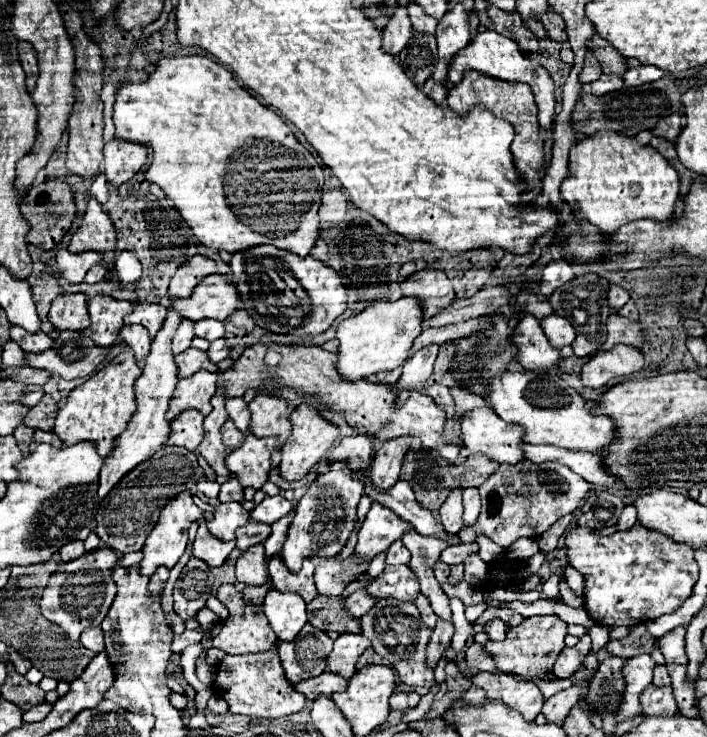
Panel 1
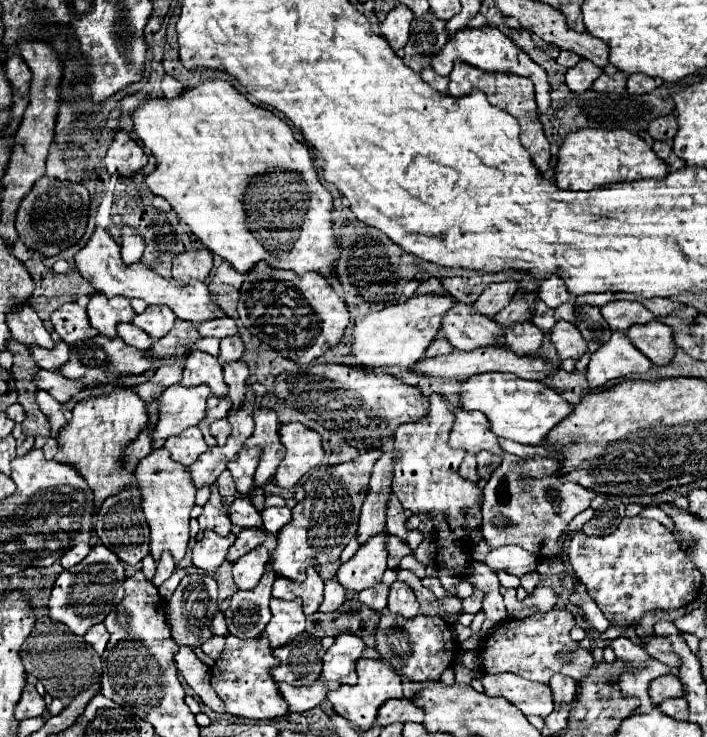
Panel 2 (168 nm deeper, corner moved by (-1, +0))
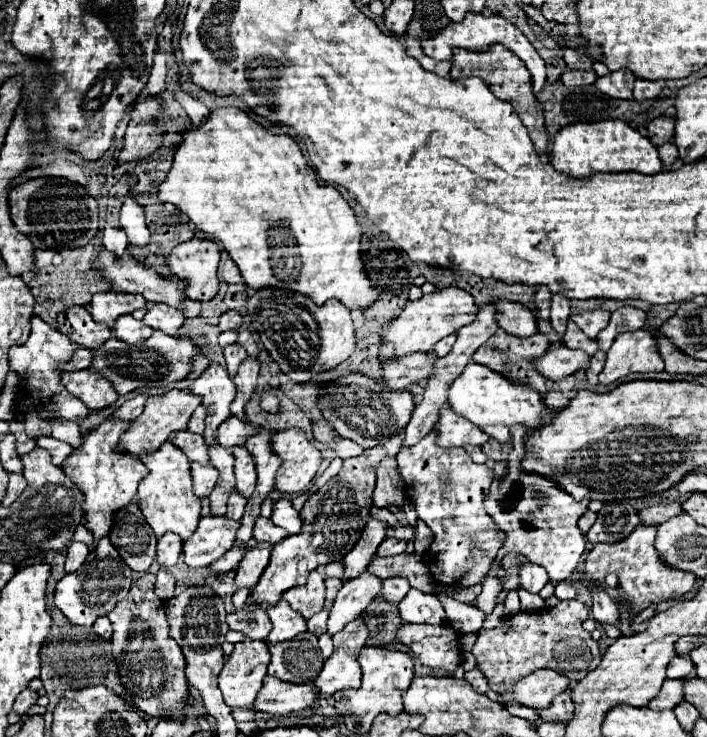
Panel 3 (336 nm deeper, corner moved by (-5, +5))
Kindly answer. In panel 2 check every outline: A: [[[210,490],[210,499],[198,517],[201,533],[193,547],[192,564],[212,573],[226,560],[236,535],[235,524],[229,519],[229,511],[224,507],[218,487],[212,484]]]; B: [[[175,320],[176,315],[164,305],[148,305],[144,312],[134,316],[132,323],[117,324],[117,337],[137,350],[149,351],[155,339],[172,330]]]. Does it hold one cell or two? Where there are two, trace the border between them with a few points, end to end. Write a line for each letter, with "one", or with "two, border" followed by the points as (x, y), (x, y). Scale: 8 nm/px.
A: two, border (201, 532), (204, 529), (212, 529), (223, 536), (234, 532)
B: two, border (130, 323), (143, 329), (154, 339)

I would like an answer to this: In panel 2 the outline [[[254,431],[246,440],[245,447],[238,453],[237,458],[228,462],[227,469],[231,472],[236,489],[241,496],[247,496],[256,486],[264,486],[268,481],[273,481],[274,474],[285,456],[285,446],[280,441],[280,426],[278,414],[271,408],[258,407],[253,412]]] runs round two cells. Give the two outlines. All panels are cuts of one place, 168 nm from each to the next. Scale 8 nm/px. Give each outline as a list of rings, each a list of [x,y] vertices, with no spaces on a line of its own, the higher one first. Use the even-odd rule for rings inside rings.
[[[258,407],[253,412],[254,431],[246,440],[245,447],[261,449],[260,463],[257,465],[254,480],[256,486],[264,486],[273,481],[274,474],[285,456],[285,446],[280,441],[278,414],[271,408]]]
[[[243,447],[237,458],[228,462],[227,469],[231,472],[236,489],[241,496],[247,496],[255,485],[255,472],[260,463],[259,447]]]

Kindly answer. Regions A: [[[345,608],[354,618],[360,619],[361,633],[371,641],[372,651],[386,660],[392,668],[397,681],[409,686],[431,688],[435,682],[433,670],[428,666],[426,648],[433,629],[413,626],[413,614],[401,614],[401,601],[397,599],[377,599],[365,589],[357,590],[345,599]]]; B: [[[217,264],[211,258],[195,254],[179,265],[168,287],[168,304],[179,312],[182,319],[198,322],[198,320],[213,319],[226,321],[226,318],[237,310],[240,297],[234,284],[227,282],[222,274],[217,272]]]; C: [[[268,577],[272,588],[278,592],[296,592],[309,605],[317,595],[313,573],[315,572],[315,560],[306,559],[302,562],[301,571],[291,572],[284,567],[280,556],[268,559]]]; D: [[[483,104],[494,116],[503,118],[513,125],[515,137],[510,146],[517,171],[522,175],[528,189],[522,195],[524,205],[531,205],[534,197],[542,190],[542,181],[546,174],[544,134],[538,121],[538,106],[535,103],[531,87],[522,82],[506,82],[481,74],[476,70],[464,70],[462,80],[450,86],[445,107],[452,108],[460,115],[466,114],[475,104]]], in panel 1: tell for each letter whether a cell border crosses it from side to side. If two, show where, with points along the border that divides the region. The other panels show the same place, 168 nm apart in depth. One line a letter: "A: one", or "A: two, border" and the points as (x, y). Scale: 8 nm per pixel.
A: two, border (377, 599), (374, 605), (360, 619)
B: two, border (216, 273), (206, 275), (188, 296), (176, 296), (169, 300)
C: one
D: one

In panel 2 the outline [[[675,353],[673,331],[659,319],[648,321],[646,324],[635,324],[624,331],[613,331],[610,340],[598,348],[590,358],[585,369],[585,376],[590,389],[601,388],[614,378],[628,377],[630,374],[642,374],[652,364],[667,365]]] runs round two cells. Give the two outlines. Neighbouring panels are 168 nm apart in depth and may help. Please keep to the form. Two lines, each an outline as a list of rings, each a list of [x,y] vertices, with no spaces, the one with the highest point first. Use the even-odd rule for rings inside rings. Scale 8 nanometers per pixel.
[[[659,319],[623,331],[634,346],[656,365],[667,365],[675,353],[673,331]]]
[[[613,331],[610,340],[598,348],[590,358],[585,376],[590,389],[601,388],[614,378],[642,374],[651,366],[652,361],[644,356],[629,340],[623,331]]]

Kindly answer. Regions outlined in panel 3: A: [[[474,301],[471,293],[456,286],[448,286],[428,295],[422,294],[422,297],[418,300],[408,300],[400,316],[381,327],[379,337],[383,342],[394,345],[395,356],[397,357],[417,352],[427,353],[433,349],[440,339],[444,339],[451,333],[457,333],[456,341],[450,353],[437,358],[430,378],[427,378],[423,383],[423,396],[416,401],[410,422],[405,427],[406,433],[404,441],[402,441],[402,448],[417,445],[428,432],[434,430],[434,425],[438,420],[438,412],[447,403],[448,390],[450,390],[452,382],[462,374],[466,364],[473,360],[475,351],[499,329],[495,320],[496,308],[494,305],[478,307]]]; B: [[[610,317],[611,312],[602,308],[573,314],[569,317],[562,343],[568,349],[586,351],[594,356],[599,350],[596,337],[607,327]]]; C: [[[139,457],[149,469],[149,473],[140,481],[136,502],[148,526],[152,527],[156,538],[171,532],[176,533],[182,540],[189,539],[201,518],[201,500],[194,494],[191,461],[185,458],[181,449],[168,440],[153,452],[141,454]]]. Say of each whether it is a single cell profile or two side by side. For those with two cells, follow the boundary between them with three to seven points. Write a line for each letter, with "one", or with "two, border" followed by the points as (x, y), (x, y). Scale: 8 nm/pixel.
A: two, border (479, 307), (475, 319), (457, 332)
B: two, border (569, 320), (573, 320), (594, 340)
C: one

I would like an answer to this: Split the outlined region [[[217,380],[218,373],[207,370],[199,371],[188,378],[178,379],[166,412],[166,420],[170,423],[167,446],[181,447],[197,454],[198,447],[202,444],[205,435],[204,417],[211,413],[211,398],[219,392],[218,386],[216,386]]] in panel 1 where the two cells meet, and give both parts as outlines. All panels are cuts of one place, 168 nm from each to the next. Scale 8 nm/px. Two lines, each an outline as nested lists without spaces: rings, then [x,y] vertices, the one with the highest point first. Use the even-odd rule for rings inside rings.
[[[202,370],[188,378],[178,379],[168,404],[166,420],[171,423],[185,411],[199,411],[207,417],[211,413],[211,398],[218,394],[218,373]]]
[[[185,411],[183,415],[171,421],[168,432],[167,446],[181,447],[197,454],[205,435],[203,429],[204,417],[199,411]]]

